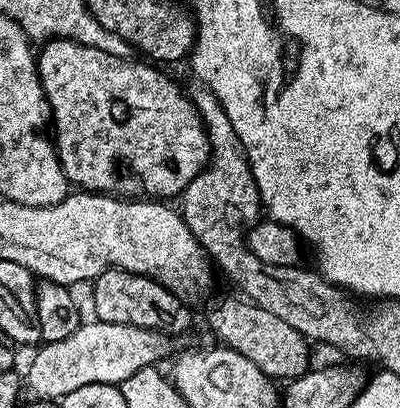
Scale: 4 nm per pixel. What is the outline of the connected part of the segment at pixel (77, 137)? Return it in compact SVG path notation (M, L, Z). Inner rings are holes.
M46 40L40 48L41 52L36 53L38 77L51 113L58 160L67 180L78 189L109 194L121 176L121 168L126 168L141 179L146 197L180 197L181 191L205 167L210 154L209 136L190 93L184 92L167 73L160 72L160 67L140 59L107 54L70 40Z

